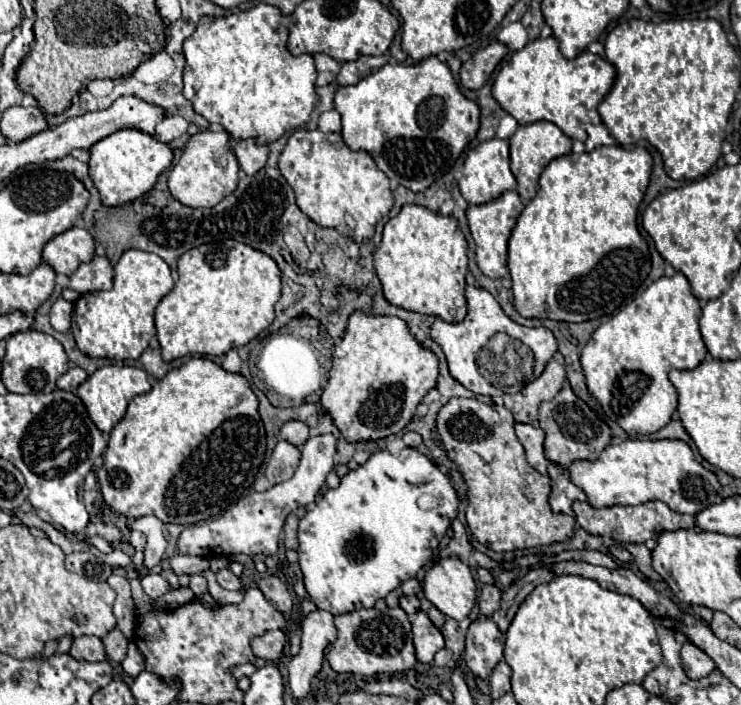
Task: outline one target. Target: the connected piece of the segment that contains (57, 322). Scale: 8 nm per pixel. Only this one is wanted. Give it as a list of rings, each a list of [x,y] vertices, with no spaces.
[[[58,299],[54,305],[52,305],[52,311],[50,311],[50,323],[56,331],[62,331],[66,333],[70,329],[70,321],[72,321],[72,309],[74,305],[66,299]]]

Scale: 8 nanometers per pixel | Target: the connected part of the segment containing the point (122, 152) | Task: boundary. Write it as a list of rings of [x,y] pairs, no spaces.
[[[122,129],[106,139],[100,139],[90,147],[90,175],[100,191],[102,203],[108,207],[124,205],[146,195],[158,181],[158,177],[172,165],[174,153],[168,143],[154,139],[138,129]]]

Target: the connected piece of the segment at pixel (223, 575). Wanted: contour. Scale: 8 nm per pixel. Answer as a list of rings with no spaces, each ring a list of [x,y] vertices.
[[[220,569],[216,573],[216,579],[218,579],[220,587],[224,587],[224,589],[230,589],[230,591],[238,591],[240,589],[240,579],[230,569]]]

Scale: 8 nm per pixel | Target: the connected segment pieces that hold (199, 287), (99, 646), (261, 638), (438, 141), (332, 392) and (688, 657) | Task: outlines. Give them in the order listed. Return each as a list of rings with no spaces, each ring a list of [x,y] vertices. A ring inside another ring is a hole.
[[[234,239],[206,243],[186,251],[178,259],[178,275],[174,289],[156,307],[156,329],[164,361],[174,361],[184,355],[224,355],[230,349],[252,341],[274,321],[274,305],[280,299],[282,273],[274,259],[264,251],[254,251],[254,247]]]
[[[84,635],[82,639],[76,639],[72,649],[70,649],[70,655],[76,657],[76,659],[84,659],[84,661],[104,661],[106,659],[106,653],[104,653],[104,643],[102,639],[98,637],[90,637],[90,635]]]
[[[266,631],[264,635],[258,635],[250,639],[250,647],[256,657],[262,657],[266,661],[278,661],[282,655],[286,643],[286,633],[284,631]]]
[[[434,55],[410,65],[388,63],[356,85],[338,87],[334,105],[342,115],[342,137],[346,145],[354,151],[368,151],[392,183],[412,191],[426,191],[436,179],[448,173],[480,127],[480,107],[460,91],[450,67]]]
[[[354,311],[346,327],[344,337],[334,347],[332,369],[328,385],[320,397],[324,409],[332,415],[334,425],[340,429],[346,441],[376,441],[388,435],[400,433],[416,415],[416,407],[422,397],[436,387],[438,379],[438,357],[422,347],[410,333],[408,325],[394,315],[370,315],[364,311]]]
[[[686,641],[682,647],[682,665],[690,679],[702,679],[716,669],[716,663],[690,641]]]

